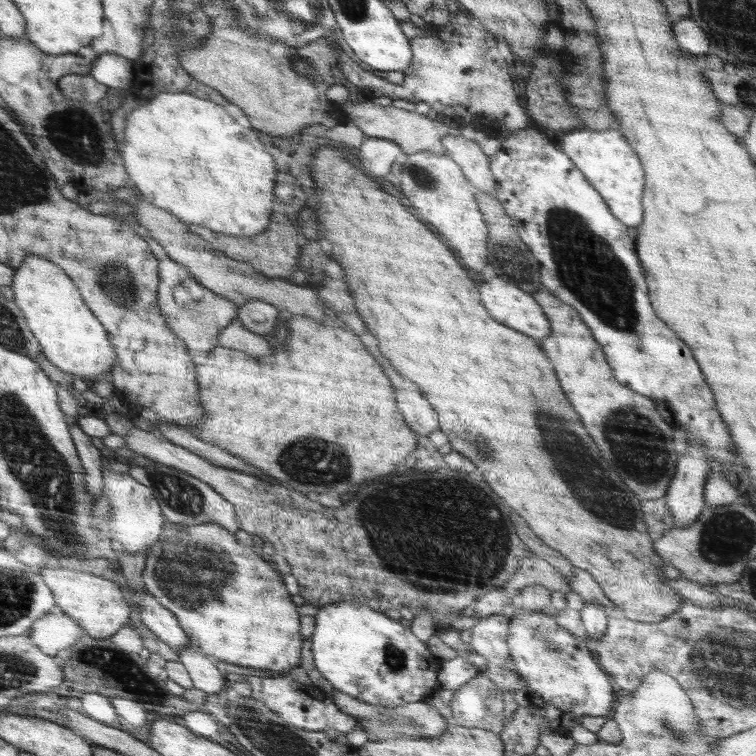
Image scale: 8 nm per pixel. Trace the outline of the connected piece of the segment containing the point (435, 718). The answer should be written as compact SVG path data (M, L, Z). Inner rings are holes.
M334 691L331 699L344 713L354 717L359 727L372 739L396 740L397 738L430 738L437 737L444 730L450 728L450 721L444 719L439 711L430 705L427 700L406 703L403 705L382 706L362 702L342 691Z

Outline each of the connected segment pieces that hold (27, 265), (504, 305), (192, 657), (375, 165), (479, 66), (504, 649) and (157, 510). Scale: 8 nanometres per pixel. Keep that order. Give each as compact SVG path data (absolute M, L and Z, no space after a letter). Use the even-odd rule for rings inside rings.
M30 255L15 268L11 284L14 302L25 316L28 328L40 343L44 356L60 370L81 376L87 382L101 380L114 362L114 348L106 329L82 302L78 288L57 264Z
M491 278L480 286L480 300L488 314L514 330L542 340L551 333L548 317L530 293L501 278Z
M184 647L177 651L177 661L181 662L188 671L193 687L208 694L218 694L227 690L224 672L216 667L216 658L205 655L198 647Z
M367 137L359 146L363 171L370 176L386 176L394 162L404 157L402 149L384 137Z
M442 26L432 35L418 36L409 39L413 57L410 66L403 70L404 82L392 84L372 72L362 70L356 62L350 60L343 50L337 54L337 67L355 88L366 90L366 94L378 98L388 96L394 100L408 102L425 102L431 110L451 116L453 119L469 124L471 120L492 120L500 134L503 130L513 133L532 126L531 118L523 101L514 91L513 81L506 67L505 59L496 48L496 39L492 38L484 26L476 36L462 36L456 30ZM448 38L448 52L446 52Z
M509 613L477 619L477 623L470 628L472 650L481 654L488 663L509 667L511 654L507 636L510 621Z
M104 464L102 474L103 494L110 500L110 506L112 506L112 516L103 523L102 528L112 539L116 556L120 558L122 553L136 556L138 551L148 550L160 538L160 533L168 522L159 502L146 486L137 482L128 473L109 471Z

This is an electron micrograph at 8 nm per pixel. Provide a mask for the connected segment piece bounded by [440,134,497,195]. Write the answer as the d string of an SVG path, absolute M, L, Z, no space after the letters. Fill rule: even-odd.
M446 135L440 139L442 146L447 150L449 157L462 169L464 176L470 181L478 192L495 194L495 180L489 156L480 146L460 135Z

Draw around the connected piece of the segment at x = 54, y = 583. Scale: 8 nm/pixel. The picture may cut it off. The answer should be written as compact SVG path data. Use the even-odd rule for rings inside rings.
M82 567L41 568L39 572L46 586L52 591L55 606L76 621L92 638L108 638L130 622L132 605L125 598L125 593L111 580L86 572Z

